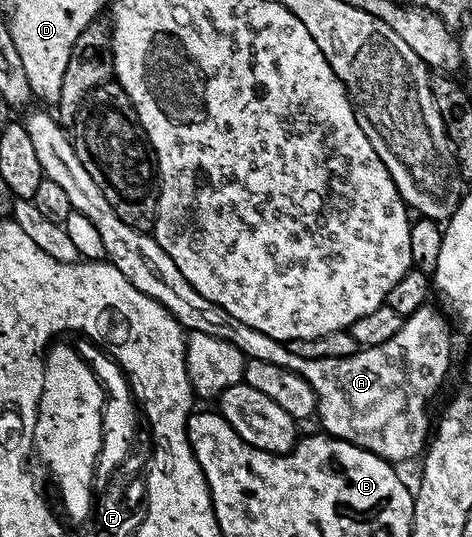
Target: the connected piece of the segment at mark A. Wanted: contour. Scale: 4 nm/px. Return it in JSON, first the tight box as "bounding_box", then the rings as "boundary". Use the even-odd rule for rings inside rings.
{"bounding_box":[23,112,454,462],"boundary":[[[33,112],[23,120],[27,134],[31,134],[31,143],[35,145],[35,155],[39,158],[44,179],[55,182],[55,186],[60,186],[66,192],[67,199],[71,201],[73,211],[83,214],[83,218],[89,219],[94,224],[95,230],[99,230],[99,234],[103,237],[105,260],[115,265],[119,274],[123,274],[123,278],[127,278],[127,282],[131,282],[135,290],[147,294],[147,298],[155,298],[155,302],[162,304],[179,321],[182,328],[211,334],[211,338],[223,338],[223,342],[231,342],[231,346],[235,346],[250,360],[275,362],[275,366],[283,366],[302,376],[317,395],[316,419],[321,419],[321,424],[325,427],[322,429],[336,440],[351,442],[390,462],[413,459],[416,461],[424,453],[431,436],[429,399],[440,390],[441,383],[449,372],[449,363],[453,360],[454,333],[451,331],[447,316],[445,321],[444,314],[439,309],[433,308],[434,306],[415,310],[415,314],[404,317],[402,328],[393,338],[389,338],[382,345],[362,347],[354,356],[347,358],[315,358],[308,354],[300,356],[299,353],[292,352],[289,349],[292,347],[286,341],[271,338],[247,326],[247,322],[239,322],[239,318],[231,318],[231,314],[215,306],[215,302],[207,302],[207,298],[203,298],[203,294],[199,294],[199,290],[195,290],[195,286],[191,286],[191,282],[183,278],[179,266],[171,262],[171,254],[167,254],[167,250],[159,246],[154,236],[149,232],[140,232],[135,226],[123,222],[123,218],[115,214],[115,206],[111,206],[111,202],[107,202],[107,198],[103,195],[103,190],[99,190],[95,178],[91,178],[91,174],[87,174],[86,168],[83,167],[83,162],[79,162],[79,154],[73,149],[70,133],[66,129],[64,132],[60,128],[62,125],[58,117],[53,116],[48,116],[45,112]]]}

